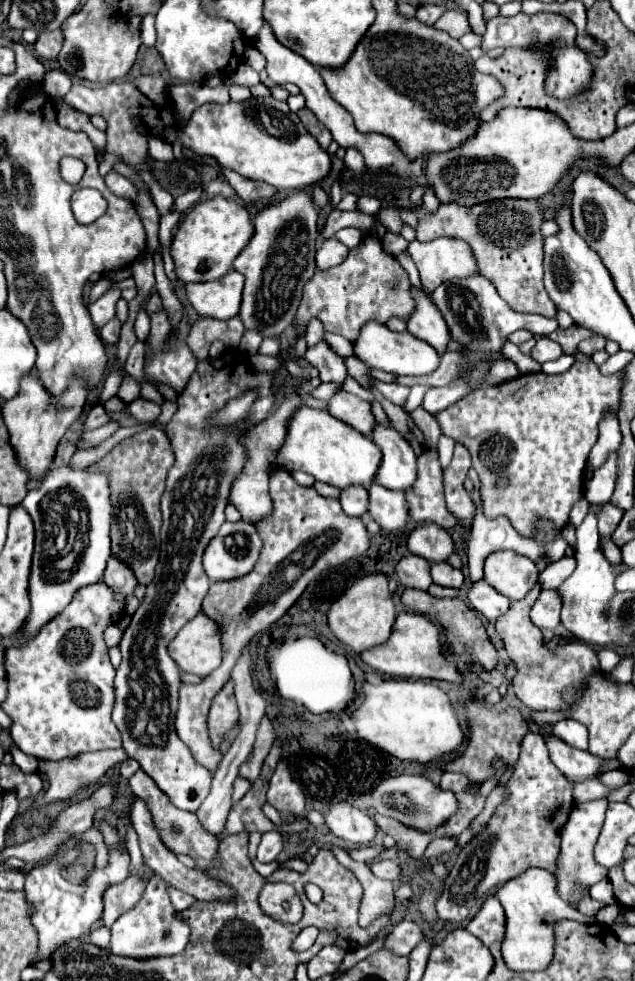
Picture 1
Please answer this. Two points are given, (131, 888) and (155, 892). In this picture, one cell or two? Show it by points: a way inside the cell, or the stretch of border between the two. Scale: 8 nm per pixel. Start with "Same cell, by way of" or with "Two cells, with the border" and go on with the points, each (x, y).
Two cells, with the border (110, 929), (122, 914), (129, 912), (140, 901), (153, 873)

